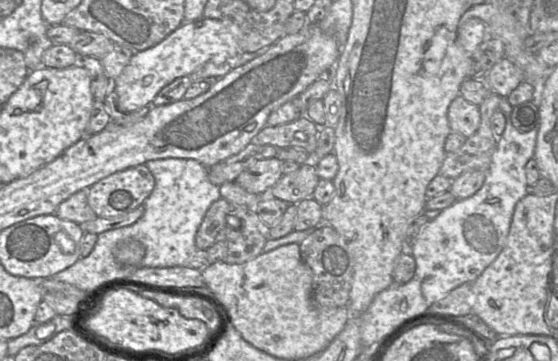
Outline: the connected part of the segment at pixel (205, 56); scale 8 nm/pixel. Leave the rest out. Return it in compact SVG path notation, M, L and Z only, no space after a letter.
M202 18L199 21L191 23L183 22L182 25L170 33L159 44L144 51L135 52L122 73L113 79L112 89L118 95L119 106L126 113L151 106L153 99L161 91L161 89L173 82L175 79L189 76L199 67L207 63L222 64L227 60L234 60L234 58L240 53L245 53L240 51L238 44L239 39L239 28L229 21Z

